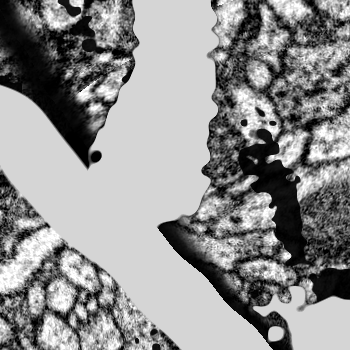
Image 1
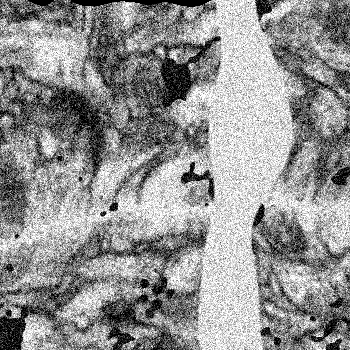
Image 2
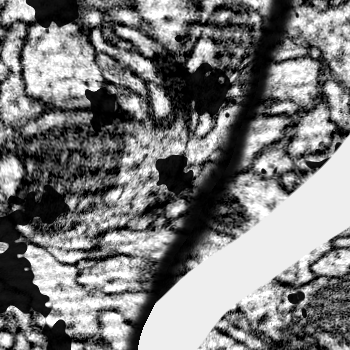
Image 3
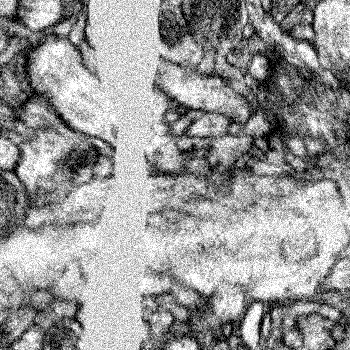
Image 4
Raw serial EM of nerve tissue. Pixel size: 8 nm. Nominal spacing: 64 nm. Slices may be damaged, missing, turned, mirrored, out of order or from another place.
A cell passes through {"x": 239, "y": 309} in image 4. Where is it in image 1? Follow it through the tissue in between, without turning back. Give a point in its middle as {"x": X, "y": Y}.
{"x": 76, "y": 270}

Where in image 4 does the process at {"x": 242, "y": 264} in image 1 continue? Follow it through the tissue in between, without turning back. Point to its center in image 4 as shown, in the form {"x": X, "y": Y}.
{"x": 75, "y": 286}

